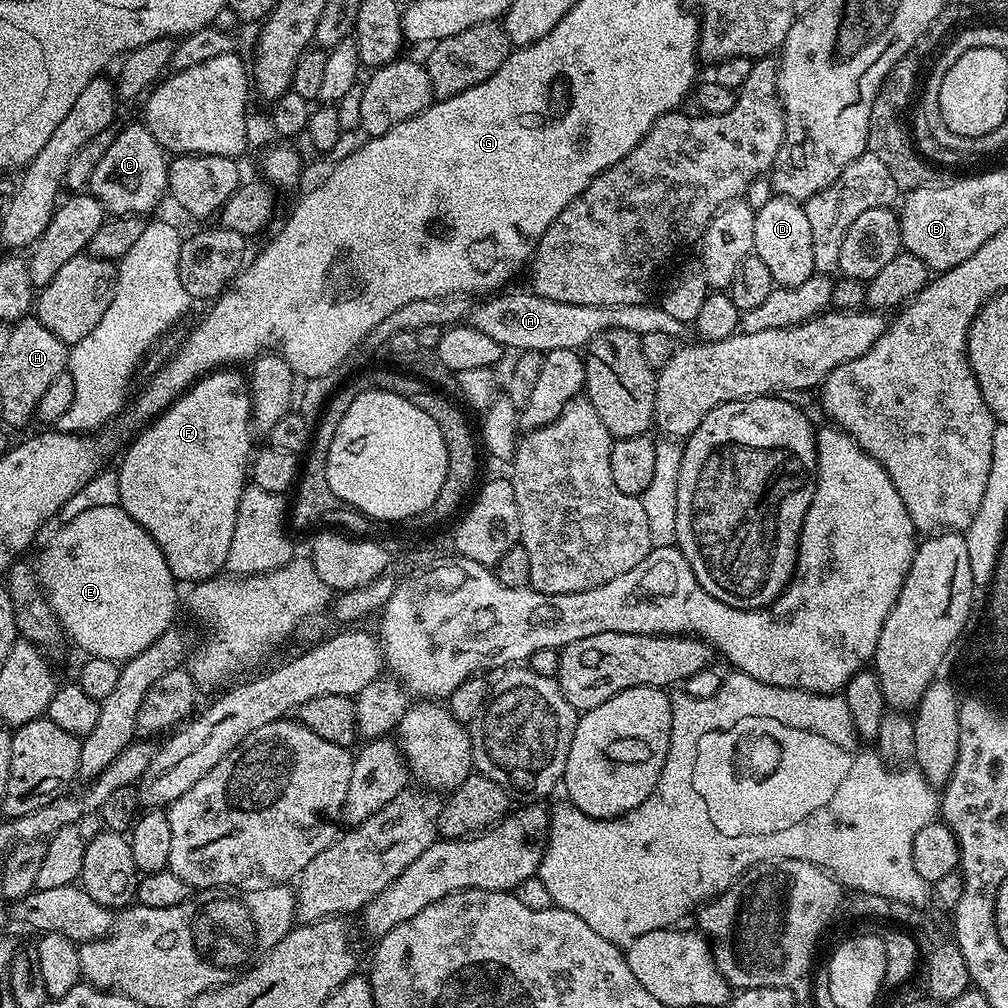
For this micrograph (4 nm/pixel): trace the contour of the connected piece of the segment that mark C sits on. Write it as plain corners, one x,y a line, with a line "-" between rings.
143,123
128,124
93,170
91,195
103,206
105,213
113,217
147,217
147,212
155,213
159,209
161,200
168,192
169,163
164,149

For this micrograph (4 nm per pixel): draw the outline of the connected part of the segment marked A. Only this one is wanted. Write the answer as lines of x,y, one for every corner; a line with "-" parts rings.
531,291
504,294
494,299
472,305
466,312
466,324
498,342
501,347
517,351
540,351
545,354
554,349
581,349
591,340
610,329
630,330
636,335
646,333
670,334
679,337
682,326
676,318
667,314
661,305
653,303
634,306
600,307
581,306
574,303
556,303

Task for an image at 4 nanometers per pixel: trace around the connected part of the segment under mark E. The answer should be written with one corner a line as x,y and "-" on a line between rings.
92,504
72,516
56,532
56,537
48,544
44,552
44,561
38,567
38,576
42,581
43,591
49,604
60,619
64,635
88,652
89,657
97,656
123,662
142,654
146,646
154,643
163,632
173,627
172,619
176,616
176,587
178,581
173,576
162,550
126,514
119,504
100,506

